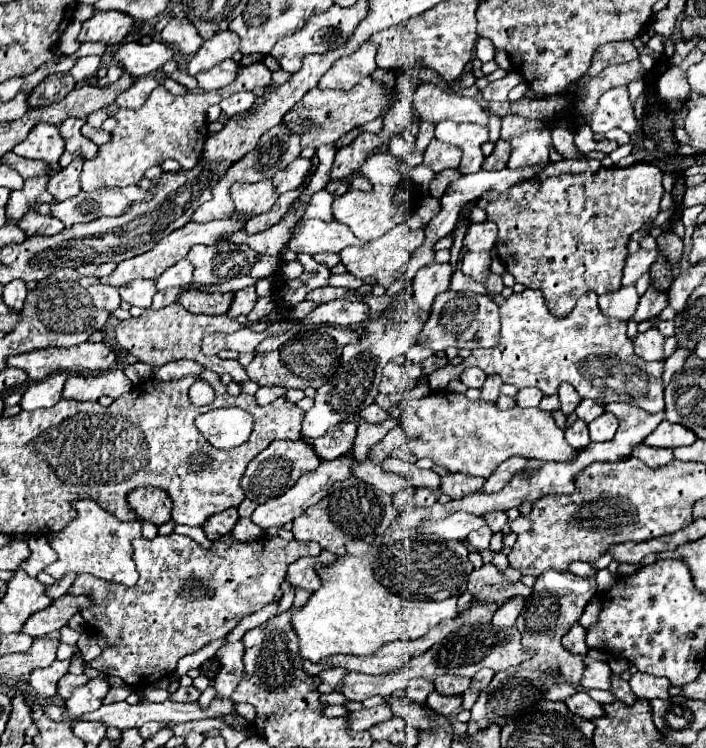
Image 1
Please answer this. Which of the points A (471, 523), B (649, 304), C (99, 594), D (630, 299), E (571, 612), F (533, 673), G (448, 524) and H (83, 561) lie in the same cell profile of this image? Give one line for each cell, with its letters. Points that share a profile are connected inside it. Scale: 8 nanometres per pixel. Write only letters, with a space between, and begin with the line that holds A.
A G
B
C
D
E F
H

